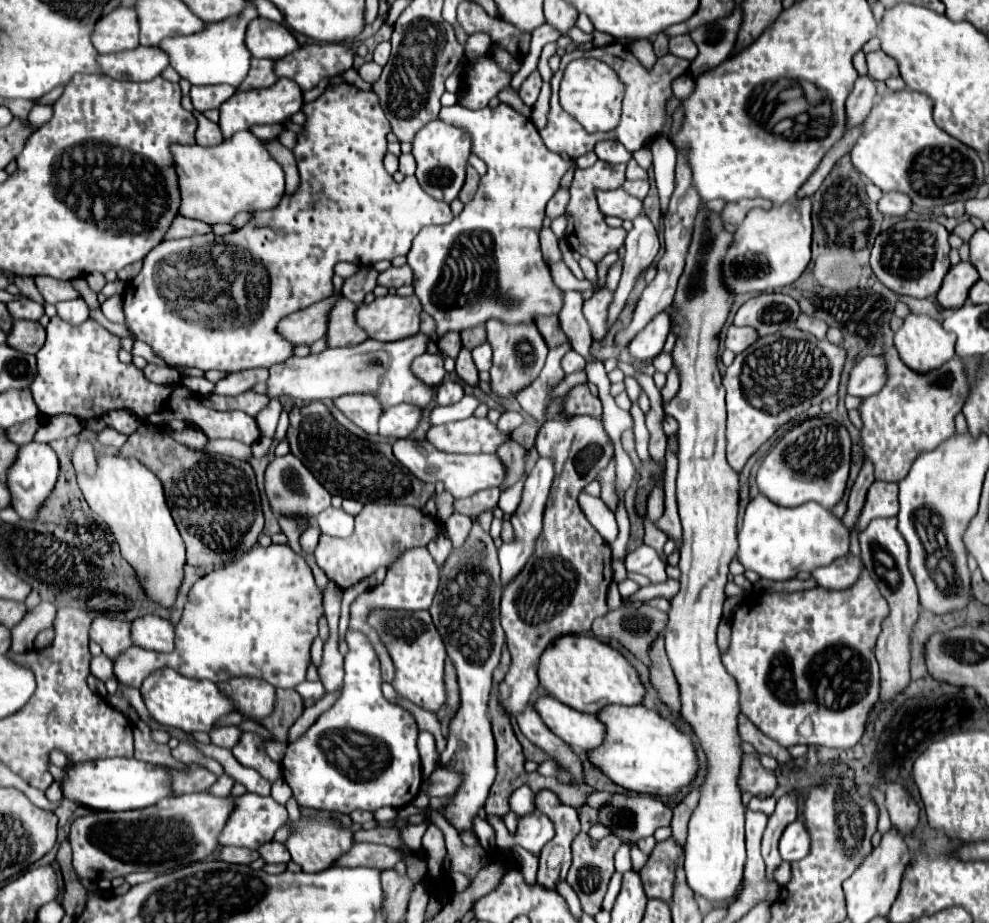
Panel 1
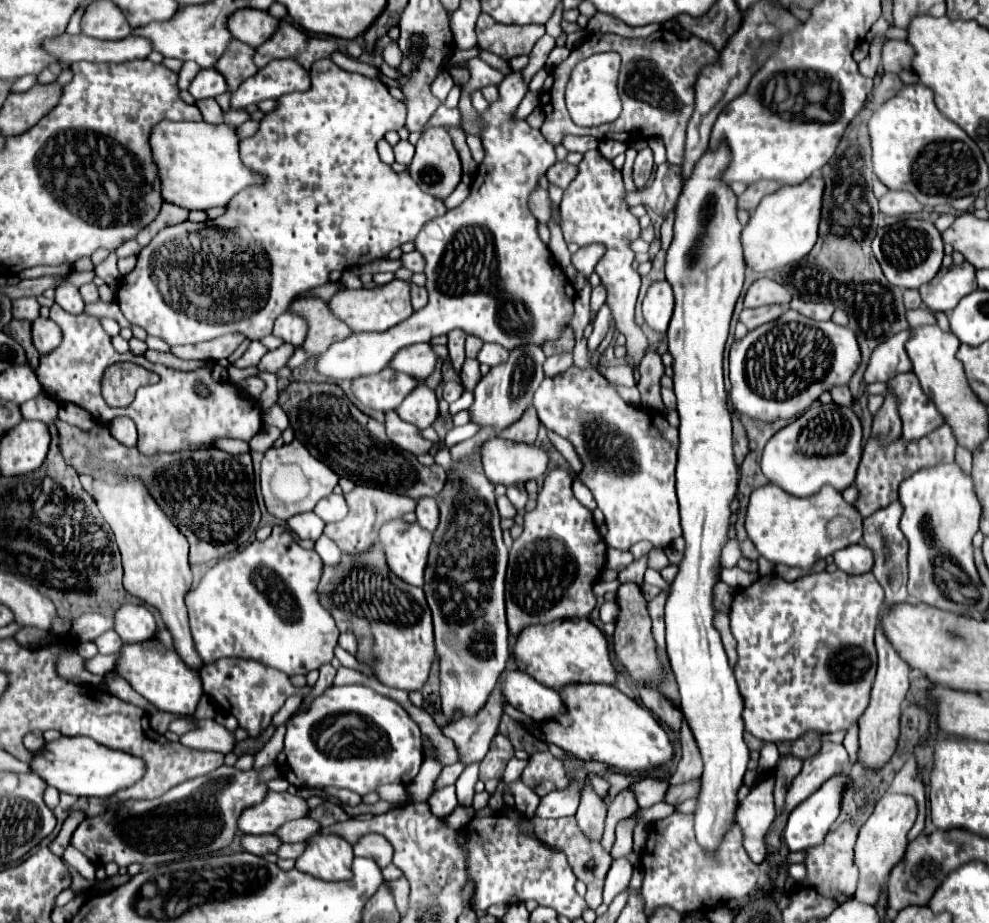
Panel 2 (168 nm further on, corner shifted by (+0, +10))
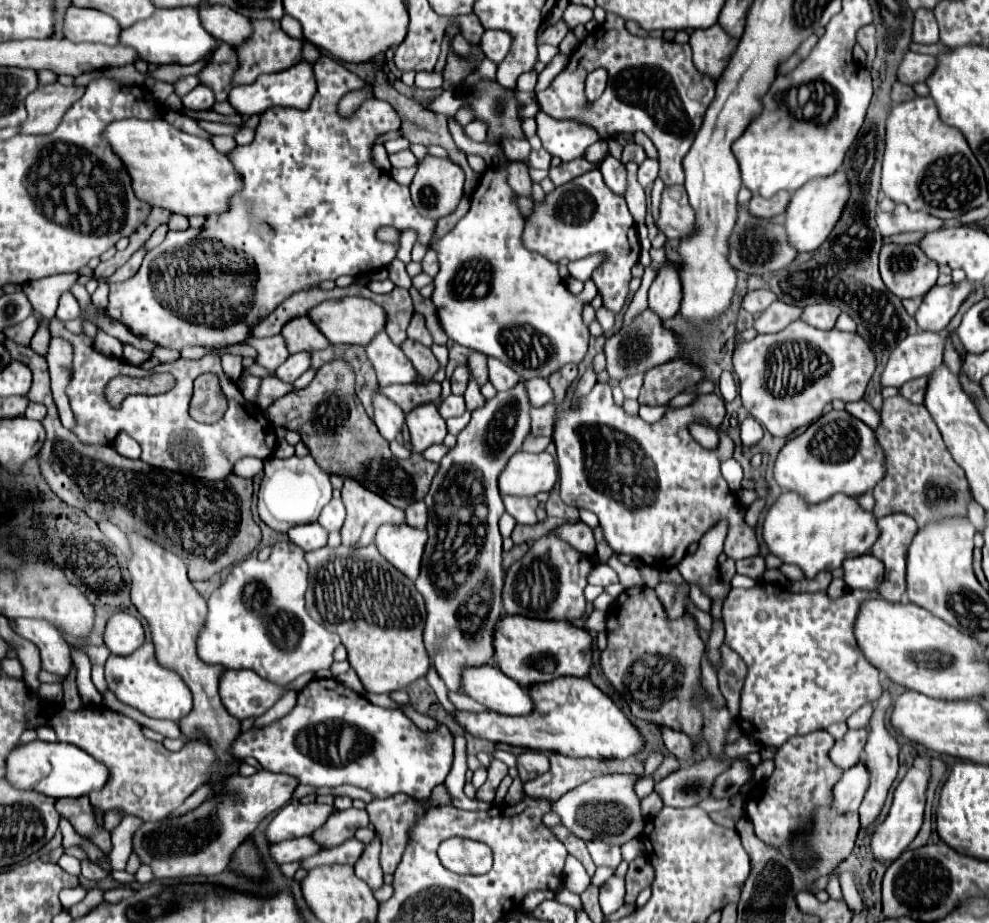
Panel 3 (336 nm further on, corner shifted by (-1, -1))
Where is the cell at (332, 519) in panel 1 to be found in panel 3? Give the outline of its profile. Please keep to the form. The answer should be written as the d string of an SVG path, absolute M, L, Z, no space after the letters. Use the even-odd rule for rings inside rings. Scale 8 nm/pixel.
M335 498L323 508L323 512L319 516L319 524L329 532L341 530L343 520L345 520L345 506L343 506L341 500L335 500Z

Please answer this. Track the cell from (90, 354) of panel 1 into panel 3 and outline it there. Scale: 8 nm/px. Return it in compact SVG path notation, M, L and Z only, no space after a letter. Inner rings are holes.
M51 320L51 336L61 336L75 344L73 356L73 376L67 386L67 396L75 416L75 428L71 430L83 444L113 444L119 432L127 432L141 446L141 460L155 466L167 468L173 472L189 474L203 480L225 480L237 460L245 456L255 456L267 460L277 448L277 436L271 422L265 418L263 410L247 402L235 382L223 372L221 360L215 354L207 354L199 360L179 358L171 364L159 364L151 372L169 372L175 376L177 384L173 390L157 396L131 394L119 408L113 408L105 398L105 384L115 376L147 376L149 370L121 362L119 358L103 356L91 346L91 338L85 334L71 334L65 330L63 322ZM215 372L221 380L221 388L229 400L229 408L221 420L213 424L199 424L189 416L189 402L193 396L193 380L199 374Z

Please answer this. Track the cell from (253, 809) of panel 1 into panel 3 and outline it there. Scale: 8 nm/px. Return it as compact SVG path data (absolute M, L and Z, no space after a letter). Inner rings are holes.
M289 802L277 812L277 816L267 826L267 838L275 844L291 838L311 836L311 832L321 828L333 812L335 808L327 804Z

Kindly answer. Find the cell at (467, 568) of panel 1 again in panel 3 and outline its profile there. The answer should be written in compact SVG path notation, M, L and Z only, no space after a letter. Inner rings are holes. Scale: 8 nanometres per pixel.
M523 382L513 390L499 392L493 400L487 400L483 408L471 414L471 422L457 436L457 444L439 462L439 468L443 470L435 474L427 496L423 498L429 508L425 528L429 540L423 552L421 574L415 580L427 608L423 638L429 658L453 692L463 692L463 668L491 664L493 660L491 632L503 614L501 534L497 522L505 508L497 480L499 472L507 466L507 460L521 448L529 434L529 410L531 406Z

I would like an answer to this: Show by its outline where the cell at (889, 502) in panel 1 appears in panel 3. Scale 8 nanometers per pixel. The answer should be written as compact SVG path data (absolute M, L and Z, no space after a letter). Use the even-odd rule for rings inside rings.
M903 396L885 398L881 408L881 426L875 430L881 448L885 450L885 478L873 488L877 518L905 512L915 518L917 526L943 520L943 516L967 516L971 490L965 472L949 454L937 424L923 404L909 404Z

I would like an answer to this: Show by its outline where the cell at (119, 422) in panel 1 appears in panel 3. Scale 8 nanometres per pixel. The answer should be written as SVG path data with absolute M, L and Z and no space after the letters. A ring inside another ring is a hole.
M119 434L113 446L115 446L115 450L117 450L121 456L125 456L125 458L133 458L133 460L137 460L139 454L141 454L139 444L137 444L131 436L127 436L127 434Z

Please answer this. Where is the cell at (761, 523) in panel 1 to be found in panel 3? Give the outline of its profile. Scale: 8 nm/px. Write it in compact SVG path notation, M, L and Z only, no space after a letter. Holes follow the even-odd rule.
M785 492L767 512L763 538L771 554L787 564L797 564L807 578L815 578L823 570L841 568L847 558L869 552L879 538L879 526L873 512L863 510L857 498L835 494L825 502L807 504L799 494Z

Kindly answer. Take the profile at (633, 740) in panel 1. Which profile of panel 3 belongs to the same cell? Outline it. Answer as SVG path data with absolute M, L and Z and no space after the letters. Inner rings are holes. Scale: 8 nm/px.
M563 676L563 680L551 680L551 684L539 684L539 688L527 688L531 700L535 700L535 712L531 716L503 716L497 712L465 712L455 710L455 720L471 736L495 742L521 746L531 750L549 750L573 758L619 758L625 760L643 748L643 738L637 728L625 718L625 714L605 696L589 678L575 680Z

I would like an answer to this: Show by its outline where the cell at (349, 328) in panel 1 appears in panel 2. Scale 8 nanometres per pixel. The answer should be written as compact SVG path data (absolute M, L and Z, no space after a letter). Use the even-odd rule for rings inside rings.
M314 295L298 297L290 305L290 309L300 317L304 317L310 325L304 341L304 349L308 355L318 355L326 351L330 343L346 339L352 333L344 321L338 321L338 317L330 313L328 301L322 301L320 297L314 297Z

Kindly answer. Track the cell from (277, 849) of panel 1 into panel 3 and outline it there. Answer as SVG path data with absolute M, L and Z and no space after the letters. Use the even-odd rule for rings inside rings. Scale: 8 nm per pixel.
M337 810L317 832L313 832L313 840L323 848L335 848L353 838L357 828L365 826L369 826L369 816L365 810Z

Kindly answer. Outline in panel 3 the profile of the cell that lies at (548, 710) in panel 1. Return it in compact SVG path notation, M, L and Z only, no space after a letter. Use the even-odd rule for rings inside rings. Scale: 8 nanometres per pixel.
M489 664L463 670L463 692L487 710L495 710L499 714L519 716L533 710L527 690Z

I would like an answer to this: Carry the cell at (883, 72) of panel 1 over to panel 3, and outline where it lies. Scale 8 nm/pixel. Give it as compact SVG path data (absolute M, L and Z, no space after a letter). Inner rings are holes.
M907 52L907 56L903 58L899 66L899 80L911 86L917 82L925 82L927 76L931 76L931 72L935 70L935 64L937 64L935 56Z

